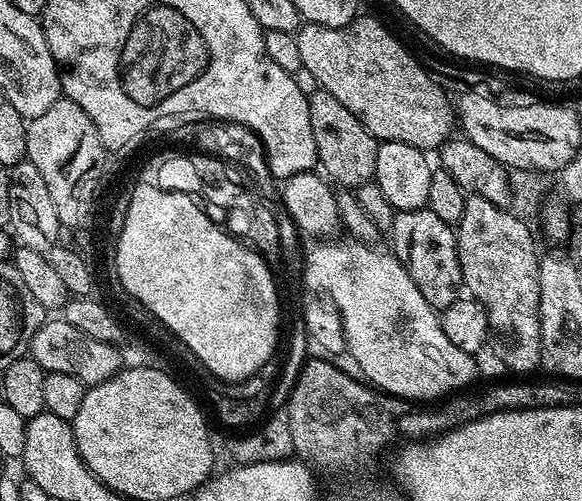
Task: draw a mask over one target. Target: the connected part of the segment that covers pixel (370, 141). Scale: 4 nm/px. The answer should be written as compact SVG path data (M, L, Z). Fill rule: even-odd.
M319 89L308 97L310 107L310 127L314 131L316 144L316 159L323 176L337 186L356 190L359 185L365 185L376 176L378 163L378 147L380 142L345 105L338 103L330 91Z

